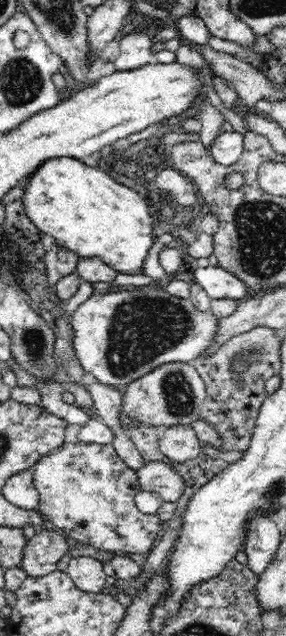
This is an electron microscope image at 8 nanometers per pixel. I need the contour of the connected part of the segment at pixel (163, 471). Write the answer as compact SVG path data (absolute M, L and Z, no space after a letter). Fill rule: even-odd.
M149 461L136 471L142 491L157 493L163 502L179 500L185 489L181 475L168 464L161 461Z

